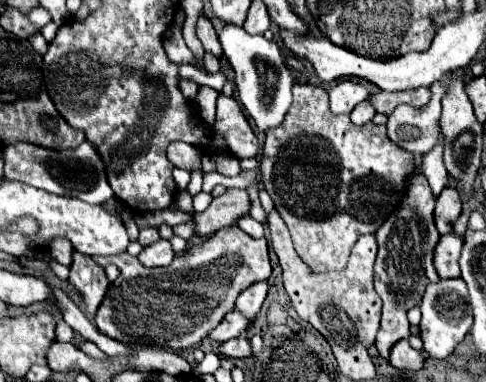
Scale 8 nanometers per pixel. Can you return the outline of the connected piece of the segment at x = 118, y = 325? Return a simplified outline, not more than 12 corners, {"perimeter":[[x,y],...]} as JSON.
{"perimeter":[[239,227],[147,269],[117,265],[95,323],[137,347],[197,345],[267,281]]}

